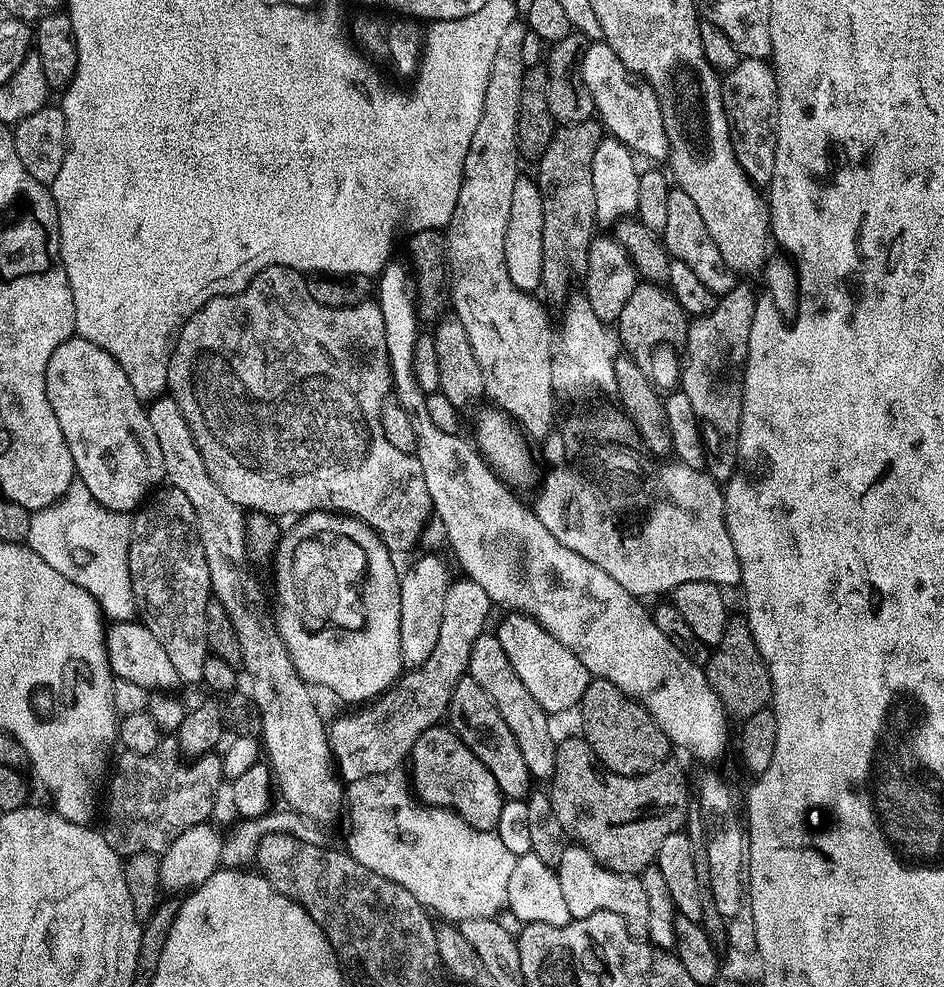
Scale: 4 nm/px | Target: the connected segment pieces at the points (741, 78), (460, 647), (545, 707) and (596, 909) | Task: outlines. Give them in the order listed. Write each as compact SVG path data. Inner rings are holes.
M746 56L733 68L723 73L724 109L728 115L728 123L732 125L735 136L736 156L755 181L771 181L774 162L776 161L776 119L778 118L778 102L780 101L780 84L776 81L776 69L767 59L758 56Z
M467 578L451 581L444 596L442 611L442 623L440 625L437 643L425 662L422 665L405 671L393 685L391 689L390 702L381 697L371 703L366 712L358 712L354 716L344 716L341 720L331 721L330 724L330 743L334 762L338 767L338 772L345 781L351 782L361 780L367 776L380 774L382 772L395 771L403 761L411 755L414 742L421 737L426 730L435 727L445 717L451 696L456 685L467 673L469 662L469 650L471 644L480 633L485 629L484 624L489 610L492 610L492 603L477 583Z
M519 614L505 615L505 620L497 628L494 634L500 642L502 648L506 650L506 656L510 658L510 664L522 678L522 683L526 685L526 690L534 694L534 702L542 706L542 710L549 714L564 712L567 708L575 709L580 703L582 694L586 694L586 686L593 676L554 638L547 632L537 620L531 620L529 616Z
M579 846L565 847L559 864L554 868L558 878L558 886L562 886L562 898L566 902L566 910L570 910L573 920L581 920L590 914L609 912L618 914L626 922L628 931L641 938L648 934L648 904L646 890L642 890L639 875L627 876L604 868L584 848Z

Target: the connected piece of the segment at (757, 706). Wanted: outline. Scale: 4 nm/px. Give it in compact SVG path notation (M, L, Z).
M729 615L724 626L724 636L721 638L716 652L709 658L706 671L708 673L708 681L710 686L718 694L718 698L722 702L724 711L729 717L735 718L737 721L743 722L746 718L750 718L750 714L758 714L758 710L769 707L772 699L772 683L770 682L770 673L766 662L762 658L762 654L758 654L758 646L754 642L754 638L750 634L750 626L747 619L743 615Z

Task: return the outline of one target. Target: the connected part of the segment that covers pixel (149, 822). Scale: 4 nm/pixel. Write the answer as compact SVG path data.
M126 751L119 755L115 757L114 771L106 784L108 813L104 816L102 831L106 842L110 842L121 858L135 852L163 854L178 834L186 834L186 830L209 819L207 816L216 804L220 780L225 779L224 761L219 755L193 759L189 768L172 769L156 760L155 755L139 756Z

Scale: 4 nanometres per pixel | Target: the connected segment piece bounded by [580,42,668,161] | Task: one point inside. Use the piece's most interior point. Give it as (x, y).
(628, 108)

